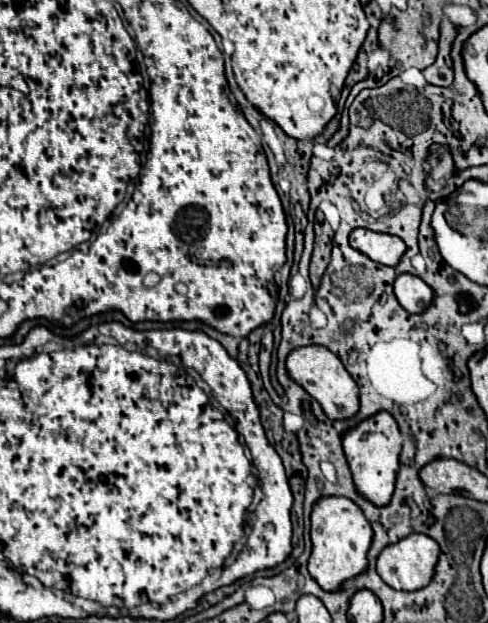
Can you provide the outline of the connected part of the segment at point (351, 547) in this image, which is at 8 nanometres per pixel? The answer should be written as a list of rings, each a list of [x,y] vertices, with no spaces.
[[[324,497],[316,501],[310,515],[310,539],[312,553],[308,559],[308,571],[326,591],[338,589],[344,579],[354,577],[368,567],[366,553],[372,543],[372,529],[362,509],[348,497]]]

